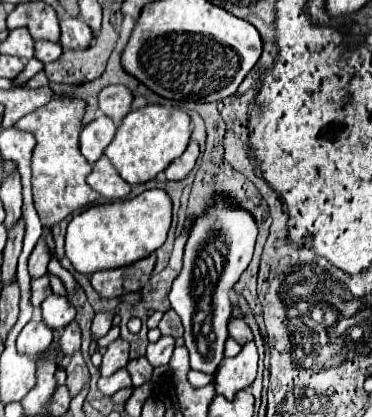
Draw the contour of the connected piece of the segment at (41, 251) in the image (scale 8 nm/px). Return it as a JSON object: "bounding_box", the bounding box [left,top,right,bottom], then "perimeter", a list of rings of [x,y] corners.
{"bounding_box":[28,241,50,278],"perimeter":[[[38,241],[28,260],[28,272],[30,276],[32,278],[39,278],[42,275],[46,275],[48,261],[50,261],[50,253],[48,253],[46,241]]]}

